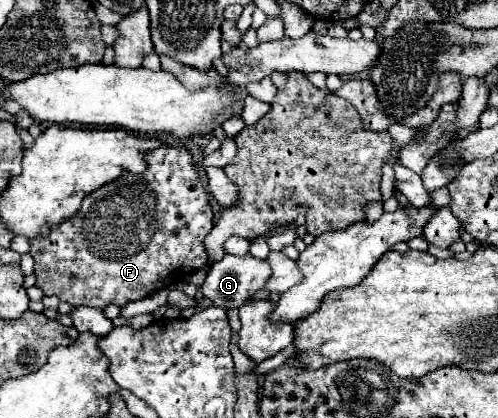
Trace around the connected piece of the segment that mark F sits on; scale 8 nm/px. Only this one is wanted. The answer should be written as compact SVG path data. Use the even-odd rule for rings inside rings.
M162 145L154 151L150 151L146 155L146 163L148 165L148 171L142 173L142 175L134 175L134 173L128 173L128 175L122 175L120 179L116 179L116 183L110 183L110 185L104 185L100 187L100 191L94 191L92 195L88 195L80 207L80 211L70 217L68 221L56 225L56 227L50 227L50 233L46 237L36 237L36 239L30 239L30 255L34 257L34 273L38 277L36 285L44 291L44 295L56 295L60 301L66 301L74 307L78 305L88 305L88 307L106 307L106 305L118 305L118 307L124 307L126 303L130 301L138 301L138 299L144 299L148 297L150 293L156 293L164 287L178 287L190 273L198 271L200 267L204 267L208 263L208 253L204 249L204 237L212 231L214 227L214 211L208 203L208 193L204 191L202 187L202 181L200 181L200 175L198 175L198 169L194 167L194 161L192 161L192 153L186 149L186 147L180 147L180 145Z

